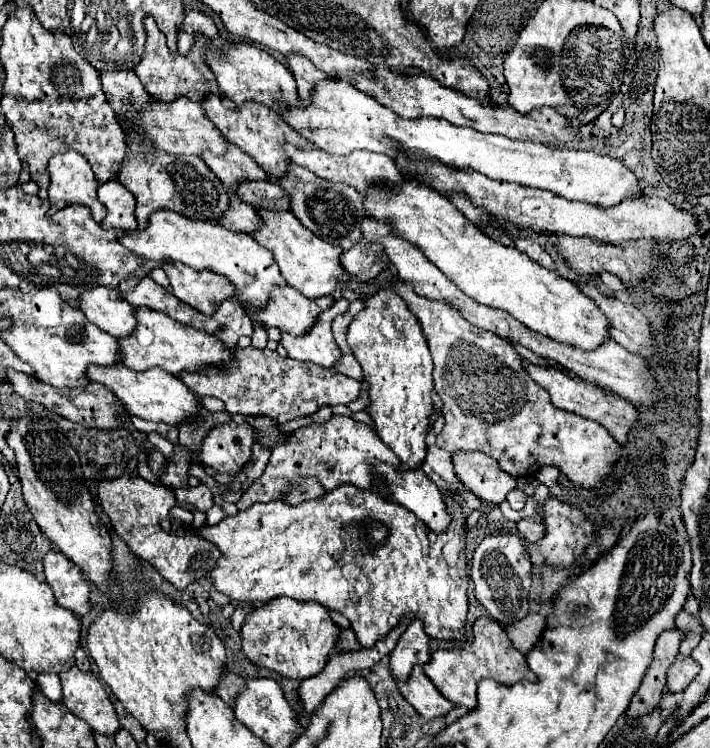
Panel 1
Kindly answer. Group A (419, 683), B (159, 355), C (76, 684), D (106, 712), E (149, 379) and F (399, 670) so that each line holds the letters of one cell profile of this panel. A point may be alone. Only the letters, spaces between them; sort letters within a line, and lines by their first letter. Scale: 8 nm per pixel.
A
B
C D
E
F

